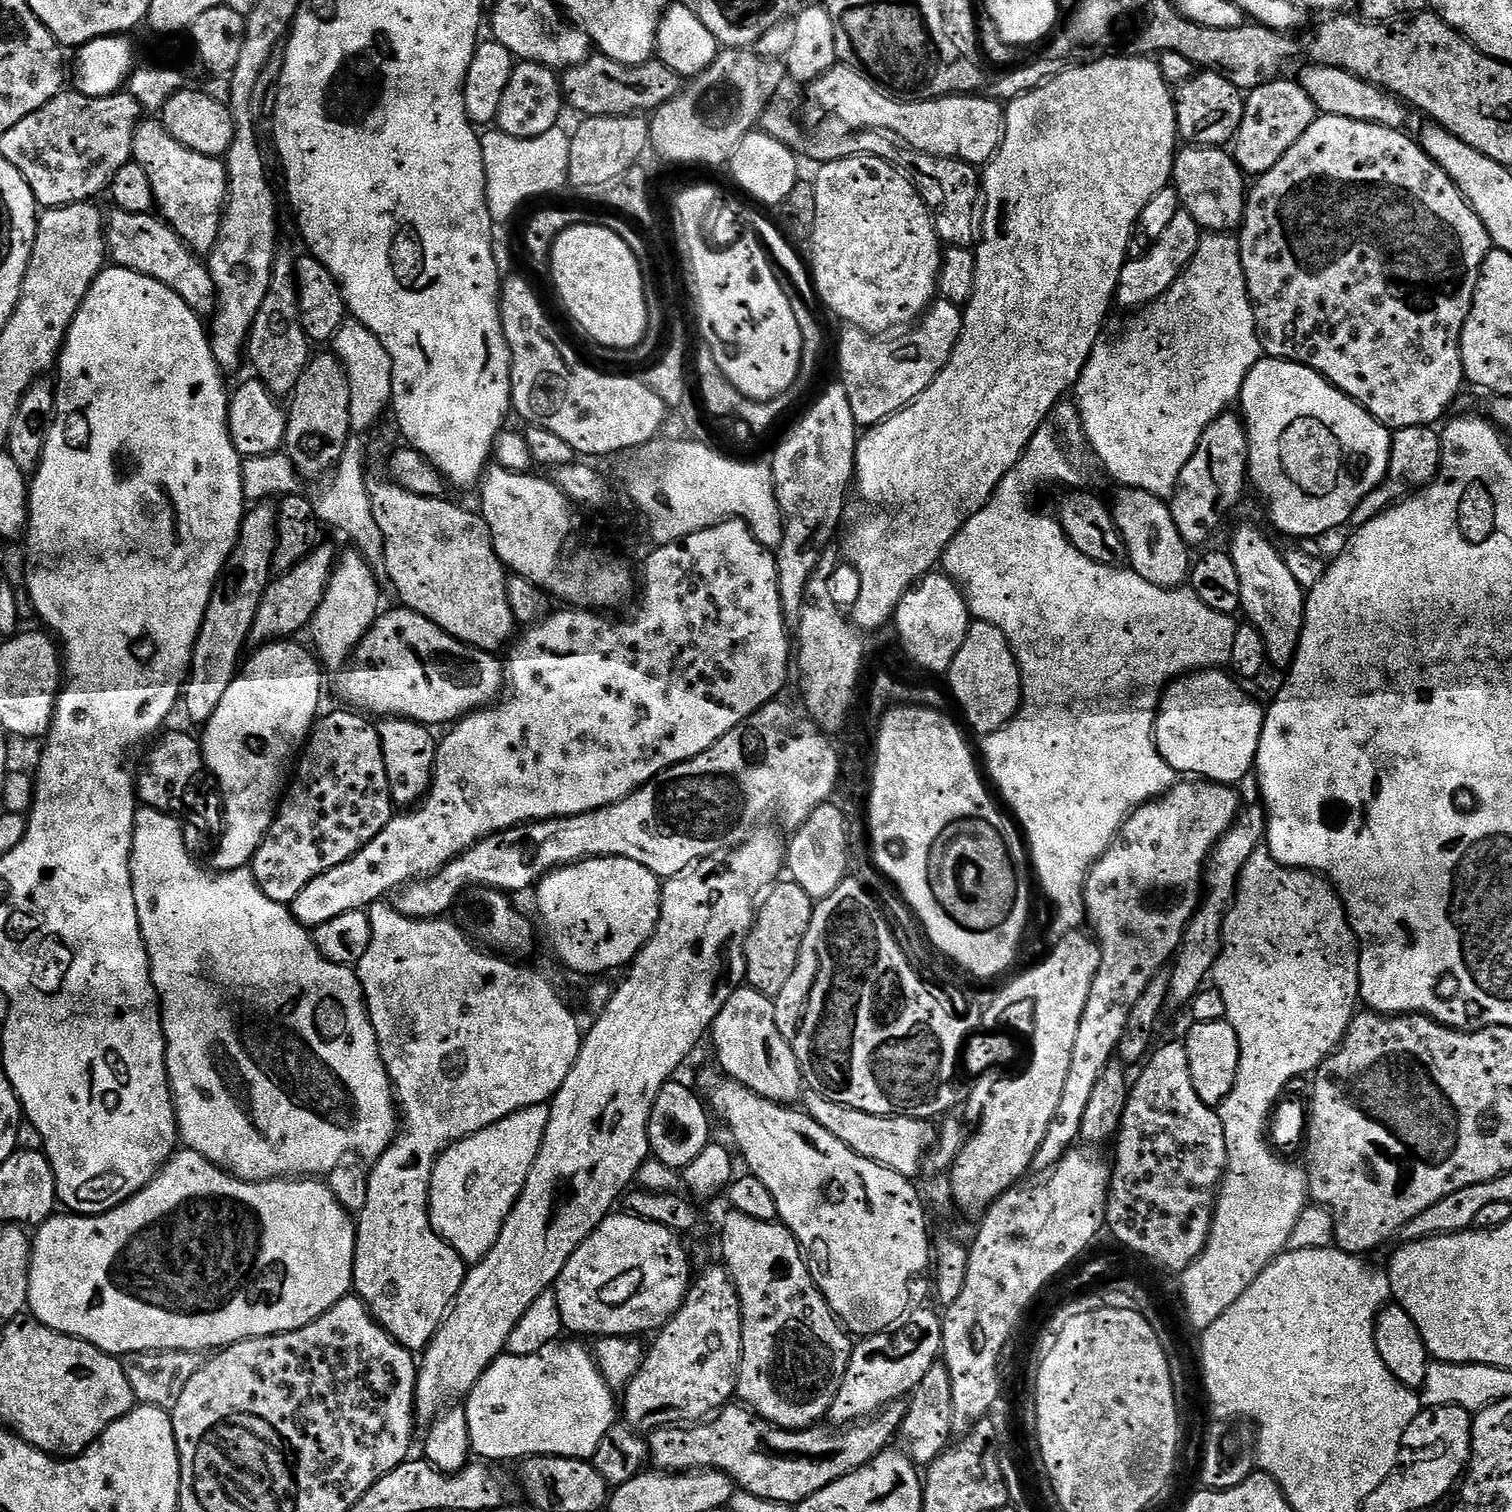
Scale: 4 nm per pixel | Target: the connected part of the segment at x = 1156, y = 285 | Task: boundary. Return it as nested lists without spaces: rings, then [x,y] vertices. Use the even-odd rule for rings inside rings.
[[[1183,210],[1178,214],[1174,214],[1174,222],[1170,222],[1170,226],[1166,226],[1162,238],[1154,241],[1151,247],[1149,247],[1152,248],[1149,252],[1145,256],[1138,257],[1137,260],[1132,258],[1125,263],[1124,269],[1122,269],[1118,278],[1115,303],[1117,305],[1121,304],[1124,308],[1136,308],[1132,310],[1143,310],[1155,300],[1161,300],[1174,286],[1174,282],[1180,279],[1180,275],[1194,258],[1194,254],[1198,250],[1200,243],[1202,243],[1202,230],[1198,226],[1198,222],[1194,222],[1191,214]]]

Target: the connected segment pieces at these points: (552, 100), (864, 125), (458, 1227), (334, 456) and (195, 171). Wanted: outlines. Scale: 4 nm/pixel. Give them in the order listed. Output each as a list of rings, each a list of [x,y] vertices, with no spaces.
[[[520,62],[513,67],[510,82],[502,94],[502,102],[498,102],[494,124],[499,131],[514,138],[538,138],[561,123],[560,111],[565,111],[565,108],[561,77],[544,64]]]
[[[837,66],[807,87],[809,100],[820,110],[837,116],[848,130],[883,130],[901,145],[926,155],[987,165],[1004,141],[1005,105],[985,94],[941,96],[939,100],[893,98],[852,68]]]
[[[548,1104],[519,1108],[498,1123],[486,1126],[486,1130],[478,1130],[478,1134],[451,1144],[436,1159],[428,1195],[428,1221],[466,1264],[473,1261],[472,1252],[481,1251],[480,1220],[503,1222],[514,1210],[534,1166],[534,1158],[542,1150],[542,1138],[549,1122]]]
[[[324,351],[321,356],[316,354],[309,359],[306,370],[302,370],[302,378],[298,378],[298,386],[292,391],[292,405],[289,403],[286,408],[288,425],[283,451],[304,478],[327,477],[340,463],[348,437],[354,432],[350,422],[348,377],[344,375],[339,358],[331,351]]]
[[[156,118],[141,119],[134,134],[132,160],[142,170],[146,170],[146,178],[150,182],[152,203],[160,219],[164,220],[197,254],[207,254],[212,251],[214,242],[218,238],[220,217],[224,214],[224,201],[228,198],[228,170],[223,159],[206,154],[198,154],[182,142],[178,142],[168,133],[166,126]]]

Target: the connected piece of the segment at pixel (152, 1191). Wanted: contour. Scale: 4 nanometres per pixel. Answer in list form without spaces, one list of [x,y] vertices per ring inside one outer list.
[[[185,1151],[183,1155],[184,1160],[169,1160],[141,1192],[134,1194],[114,1210],[104,1212],[101,1216],[53,1214],[45,1224],[35,1229],[28,1287],[28,1308],[35,1319],[56,1332],[90,1342],[95,1348],[101,1348],[117,1358],[123,1358],[129,1352],[212,1354],[243,1340],[298,1330],[326,1314],[330,1306],[334,1306],[342,1297],[353,1291],[352,1267],[356,1253],[356,1225],[353,1217],[338,1202],[338,1198],[334,1198],[327,1183],[316,1178],[281,1178],[259,1182],[240,1180],[202,1158],[202,1154]]]

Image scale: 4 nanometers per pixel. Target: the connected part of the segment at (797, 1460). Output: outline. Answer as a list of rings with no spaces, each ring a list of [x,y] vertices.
[[[895,1400],[880,1409],[875,1417],[867,1422],[857,1422],[847,1426],[832,1427],[813,1426],[793,1430],[777,1428],[757,1416],[751,1408],[740,1402],[732,1402],[720,1409],[719,1413],[701,1423],[691,1426],[669,1426],[658,1428],[647,1437],[648,1454],[653,1469],[662,1472],[694,1472],[701,1468],[716,1468],[726,1474],[736,1484],[737,1489],[754,1494],[758,1498],[766,1498],[783,1504],[798,1505],[806,1498],[813,1496],[818,1490],[830,1486],[830,1482],[838,1482],[854,1469],[866,1466],[880,1452],[893,1443],[899,1433],[902,1422],[908,1413],[908,1400]]]

